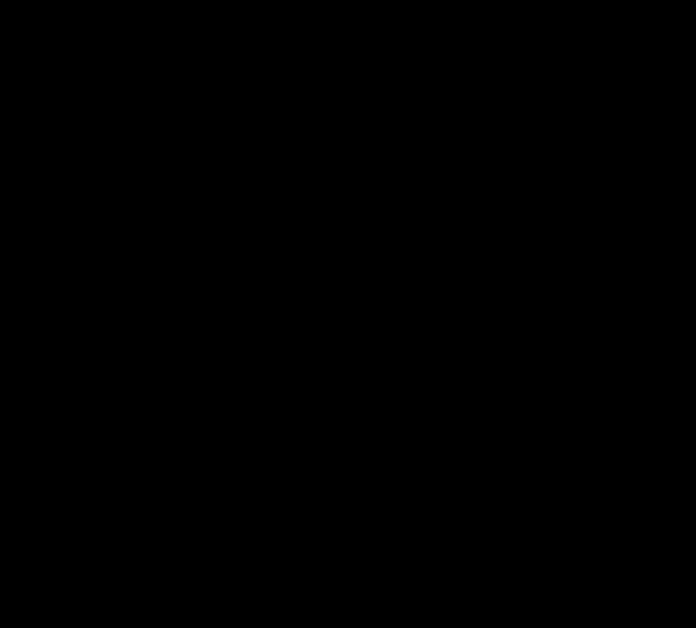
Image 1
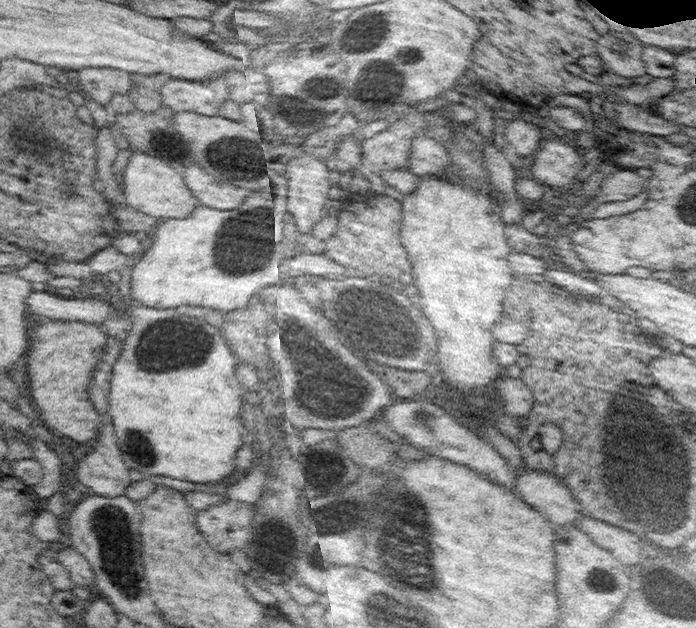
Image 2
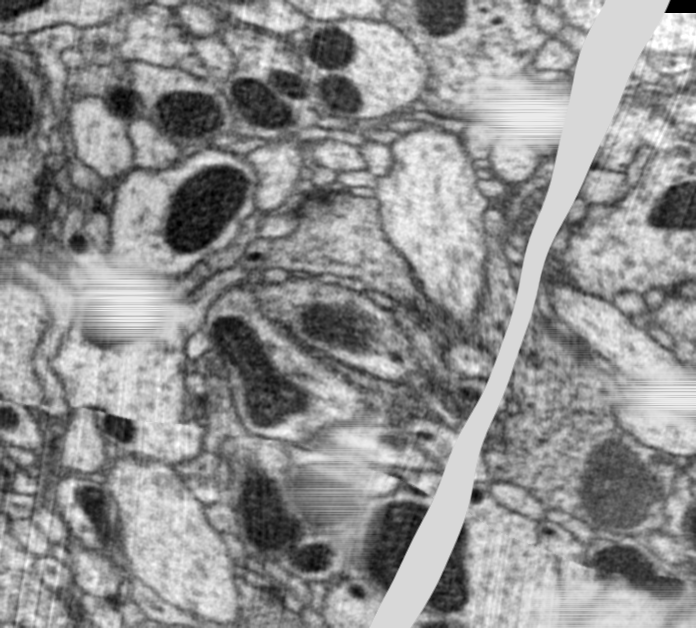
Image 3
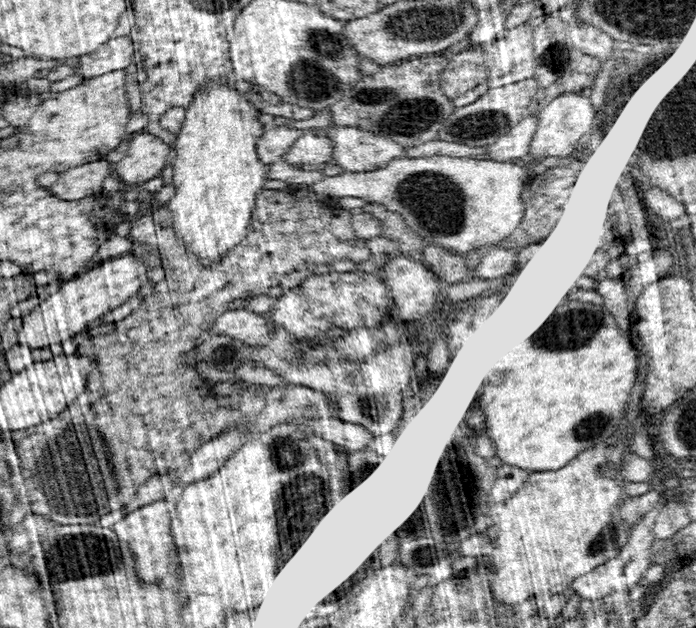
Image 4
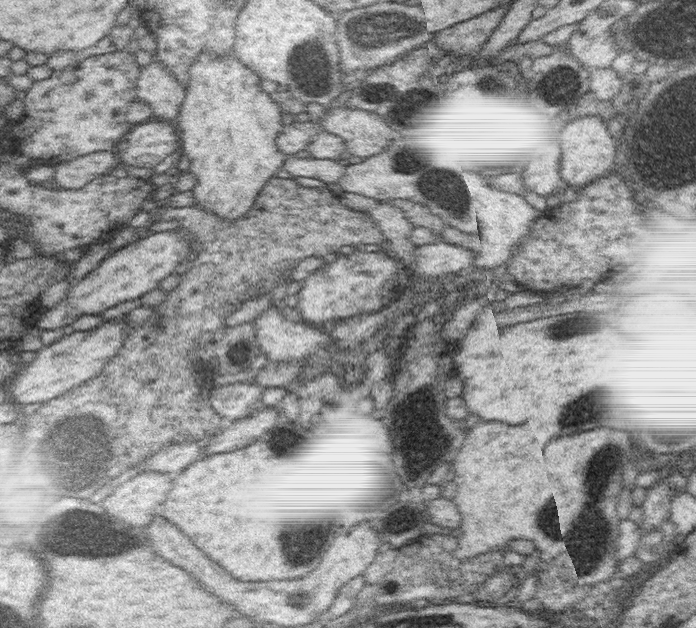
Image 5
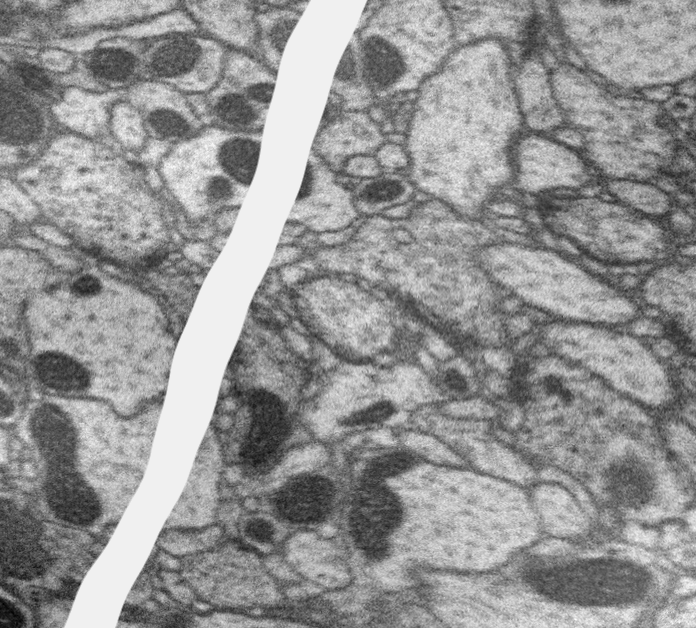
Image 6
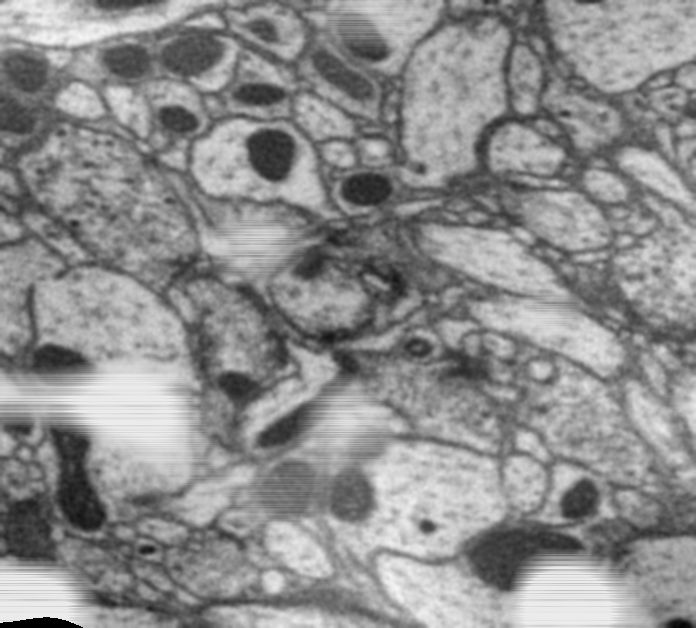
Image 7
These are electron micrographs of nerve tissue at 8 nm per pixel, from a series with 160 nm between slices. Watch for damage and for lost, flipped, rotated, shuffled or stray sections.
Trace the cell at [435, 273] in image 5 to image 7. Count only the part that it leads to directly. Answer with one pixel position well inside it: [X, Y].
[218, 245]

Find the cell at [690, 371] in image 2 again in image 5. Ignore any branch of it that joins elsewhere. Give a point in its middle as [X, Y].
[76, 360]

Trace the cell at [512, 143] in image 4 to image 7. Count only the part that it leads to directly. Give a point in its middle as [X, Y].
[126, 103]

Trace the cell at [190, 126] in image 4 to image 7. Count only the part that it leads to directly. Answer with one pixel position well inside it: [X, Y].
[455, 88]

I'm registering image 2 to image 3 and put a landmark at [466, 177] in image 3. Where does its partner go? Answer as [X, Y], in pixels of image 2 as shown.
[492, 169]

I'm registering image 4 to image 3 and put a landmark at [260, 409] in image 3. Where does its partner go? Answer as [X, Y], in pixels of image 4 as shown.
[378, 422]

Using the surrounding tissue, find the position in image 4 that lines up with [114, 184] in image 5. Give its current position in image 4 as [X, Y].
[109, 192]

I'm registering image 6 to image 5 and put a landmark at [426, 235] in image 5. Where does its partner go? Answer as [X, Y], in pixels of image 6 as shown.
[279, 262]

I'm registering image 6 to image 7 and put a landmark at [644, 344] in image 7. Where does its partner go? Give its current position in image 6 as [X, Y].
[665, 348]

